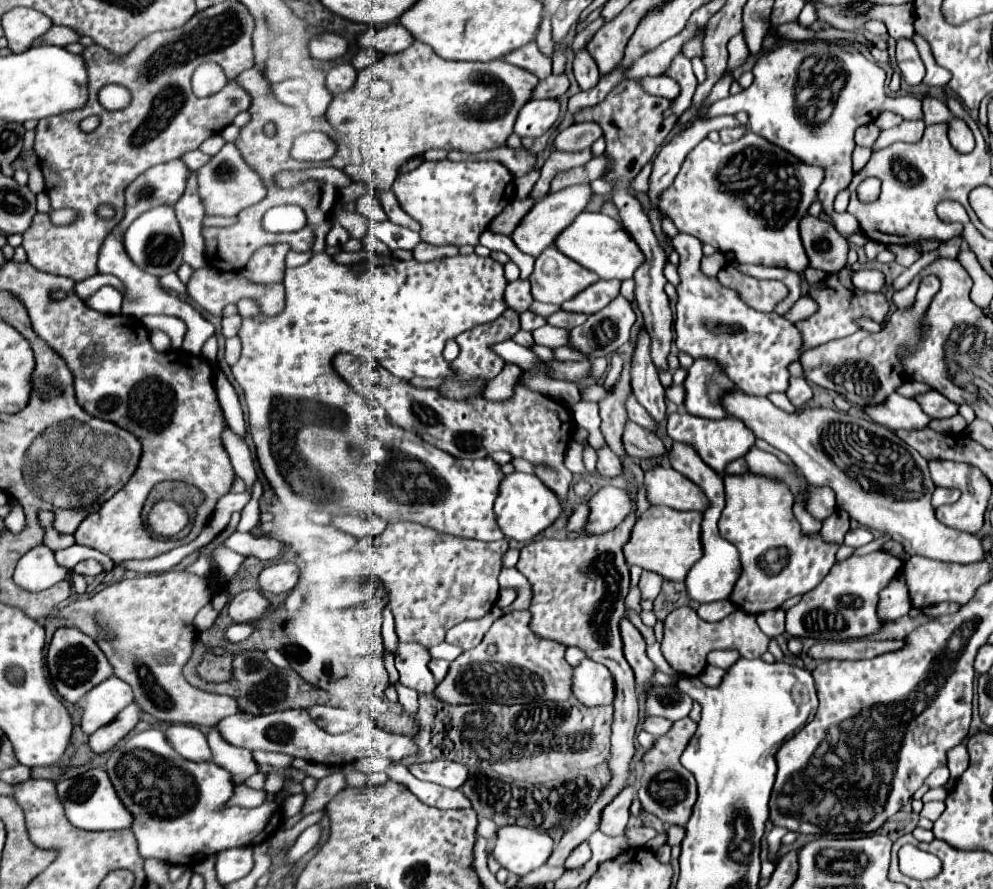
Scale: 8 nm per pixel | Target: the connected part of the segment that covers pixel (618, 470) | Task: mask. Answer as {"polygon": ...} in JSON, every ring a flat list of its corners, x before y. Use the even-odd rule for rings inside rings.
{"polygon":[[609,446,597,448,597,472,605,478,613,478,613,476,623,474,621,462,617,460,617,456,613,454,613,450]]}

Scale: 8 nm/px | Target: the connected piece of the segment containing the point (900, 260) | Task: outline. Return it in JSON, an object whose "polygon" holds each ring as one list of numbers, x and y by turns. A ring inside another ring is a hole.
{"polygon":[[889,246,889,250,895,254,895,262,905,268,917,260,917,250,911,246]]}

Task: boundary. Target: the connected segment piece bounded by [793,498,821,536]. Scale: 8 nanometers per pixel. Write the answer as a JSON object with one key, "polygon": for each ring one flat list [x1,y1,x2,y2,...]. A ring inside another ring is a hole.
{"polygon":[[797,498,797,500,795,500,793,512,795,512,797,522,801,524,801,532,803,532,803,534,807,532,807,534,811,536,813,532,817,534,817,532,821,530,821,522,817,522,817,520,815,520,807,510,805,510,805,504,803,504,803,500,801,500,801,498]]}

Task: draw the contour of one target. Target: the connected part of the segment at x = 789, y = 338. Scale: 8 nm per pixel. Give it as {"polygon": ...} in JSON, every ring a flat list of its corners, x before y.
{"polygon":[[679,232,673,238,673,246,681,258,681,266,679,266,681,284,677,288,679,302,675,306,675,346,681,352,691,354,693,358,705,356,719,360,719,364,723,364,725,374,749,396,767,396,771,392,785,392,785,388,789,386,787,366,799,358,799,348,801,348,801,336,797,328,775,312,765,314,749,308,745,302,741,302,735,290,721,288,721,284,715,278,705,276,699,270,703,252,701,252,701,242,695,236]]}

